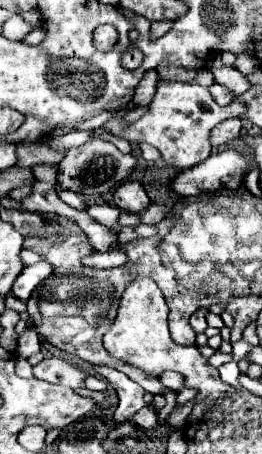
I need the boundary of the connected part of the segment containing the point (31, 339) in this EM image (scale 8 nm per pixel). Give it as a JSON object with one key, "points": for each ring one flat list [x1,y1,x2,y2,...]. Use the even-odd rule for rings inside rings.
{"points":[[24,330,24,334,18,338,18,356,30,358,40,352,40,336,36,330]]}

